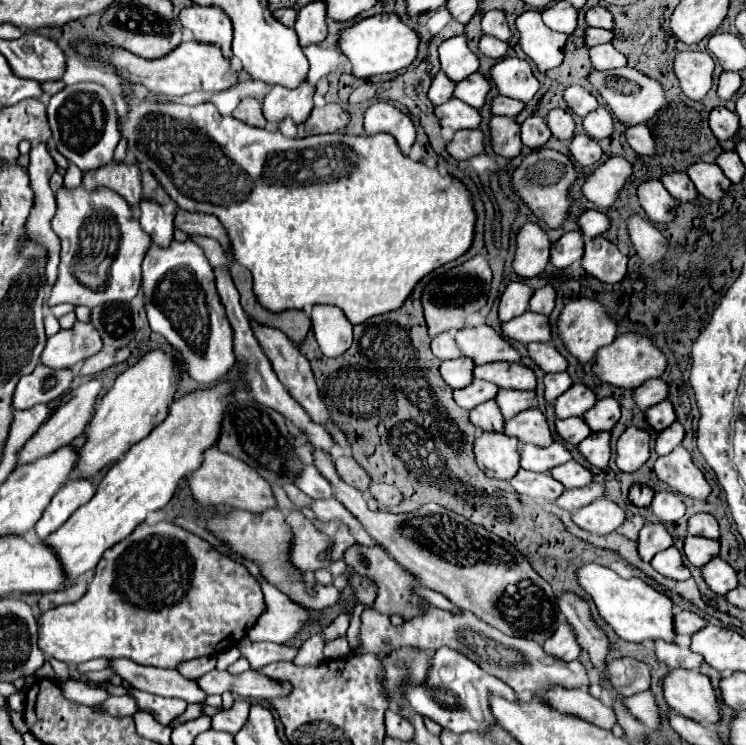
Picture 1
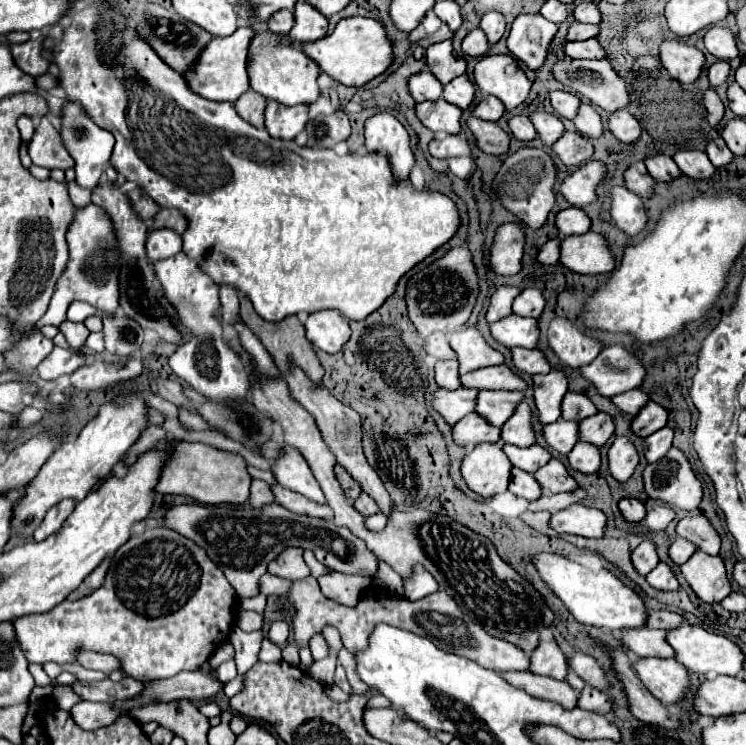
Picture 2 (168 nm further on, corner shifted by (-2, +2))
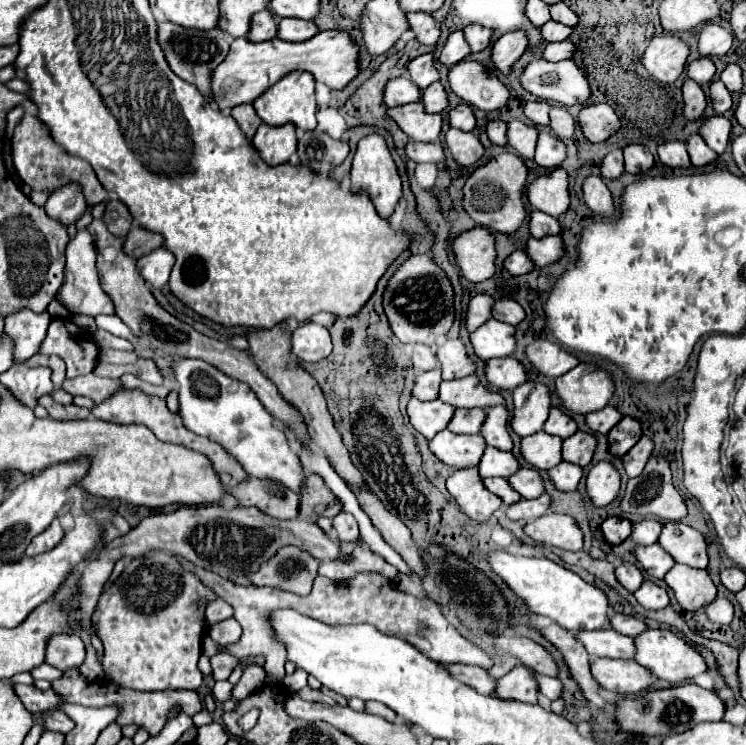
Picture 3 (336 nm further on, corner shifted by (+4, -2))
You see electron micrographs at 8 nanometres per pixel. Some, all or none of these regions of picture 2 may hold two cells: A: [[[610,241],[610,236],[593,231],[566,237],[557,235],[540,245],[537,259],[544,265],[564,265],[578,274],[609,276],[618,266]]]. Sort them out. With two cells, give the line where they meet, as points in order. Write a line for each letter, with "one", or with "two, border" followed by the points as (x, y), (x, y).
A: two, border (563, 237), (559, 246), (561, 253), (559, 260), (561, 264)

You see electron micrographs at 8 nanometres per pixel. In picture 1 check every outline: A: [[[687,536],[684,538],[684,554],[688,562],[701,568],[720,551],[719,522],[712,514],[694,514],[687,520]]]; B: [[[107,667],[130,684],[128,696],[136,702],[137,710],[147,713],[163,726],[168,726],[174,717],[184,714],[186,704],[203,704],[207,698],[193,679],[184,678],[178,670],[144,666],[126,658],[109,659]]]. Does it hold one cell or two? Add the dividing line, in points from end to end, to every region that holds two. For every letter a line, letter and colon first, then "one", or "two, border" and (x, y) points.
A: two, border (687, 535), (707, 537), (710, 540), (718, 541)
B: two, border (131, 688), (135, 687), (156, 695), (180, 698), (186, 703)

